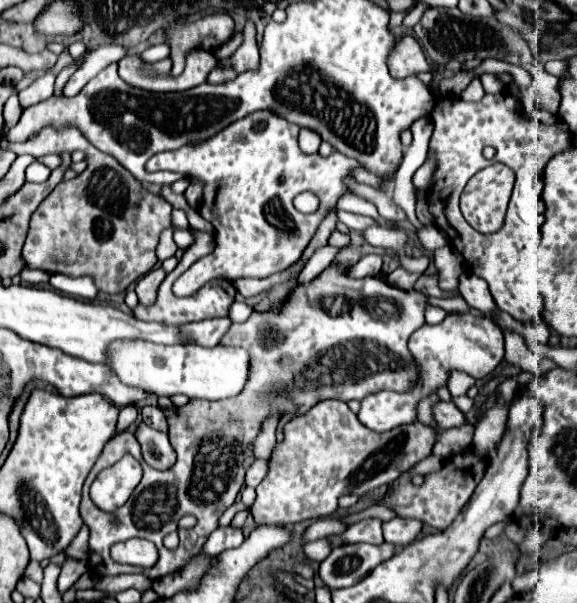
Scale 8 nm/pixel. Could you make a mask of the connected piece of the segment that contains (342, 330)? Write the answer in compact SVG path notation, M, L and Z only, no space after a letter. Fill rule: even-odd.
M331 264L311 282L297 284L285 296L281 308L269 312L253 310L247 322L231 324L219 344L243 346L249 352L247 384L235 398L221 402L193 398L185 406L165 408L165 416L171 422L171 444L177 452L173 468L161 472L145 464L141 446L131 432L119 432L105 444L103 454L85 480L81 500L81 518L91 528L89 562L93 558L95 568L103 576L137 572L137 566L119 564L109 556L111 544L129 538L145 538L157 544L157 564L139 568L151 580L187 564L203 548L209 534L219 528L219 516L235 502L239 490L245 486L245 448L249 468L255 462L251 444L261 432L263 420L271 414L307 414L317 402L327 398L349 402L363 400L373 392L399 392L411 386L417 376L417 366L409 356L407 340L409 334L425 324L425 294L415 290L405 292L377 276L351 278L349 268ZM125 454L133 454L141 462L143 480L131 498L113 516L107 516L89 498L89 486L103 468L113 466ZM185 514L193 514L199 520L195 528L177 528L179 518ZM115 516L119 518L119 526L111 524ZM171 530L179 532L179 546L175 550L163 546L163 538Z

